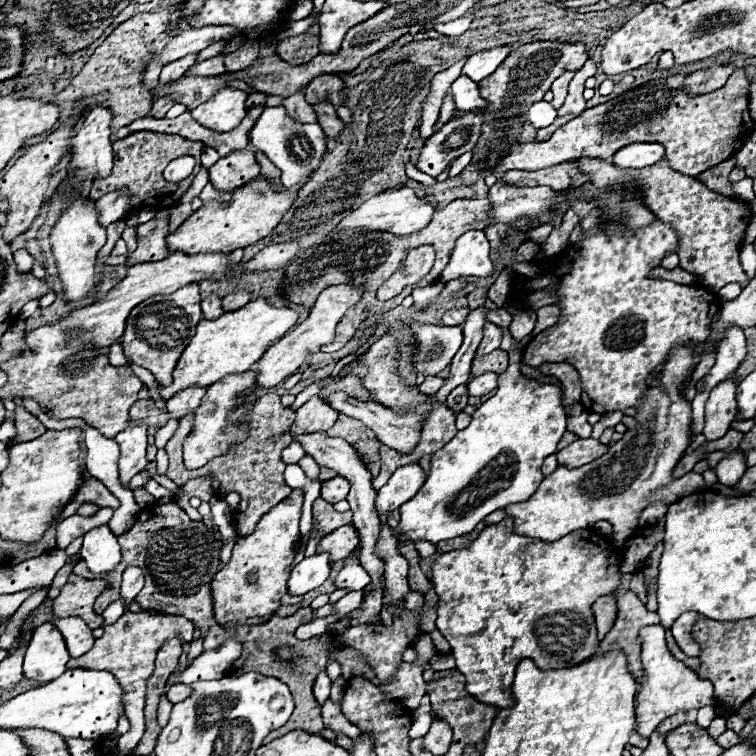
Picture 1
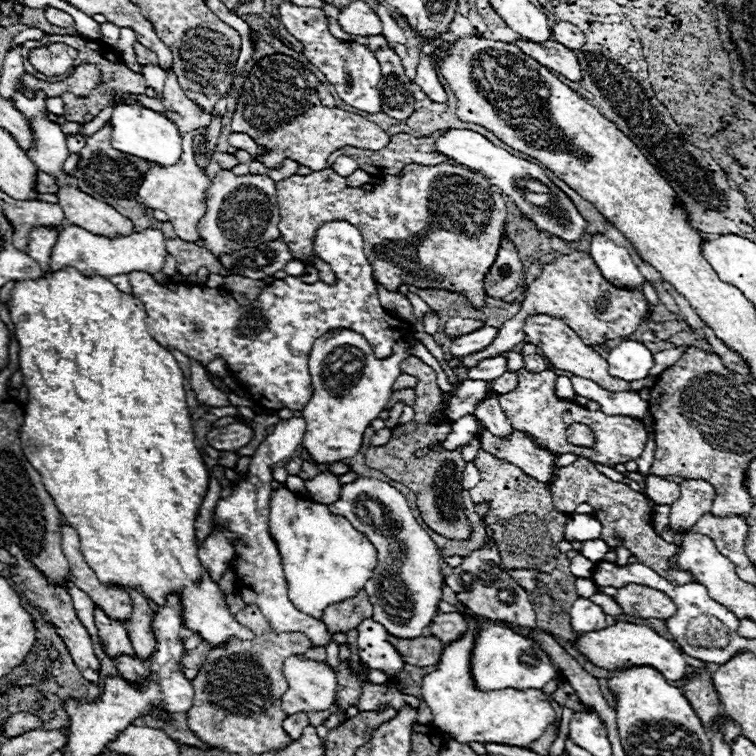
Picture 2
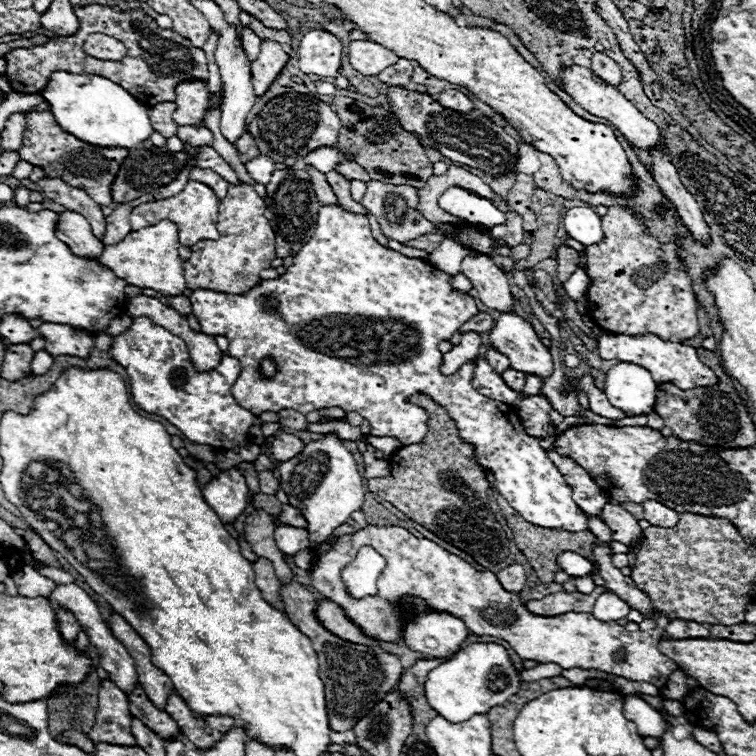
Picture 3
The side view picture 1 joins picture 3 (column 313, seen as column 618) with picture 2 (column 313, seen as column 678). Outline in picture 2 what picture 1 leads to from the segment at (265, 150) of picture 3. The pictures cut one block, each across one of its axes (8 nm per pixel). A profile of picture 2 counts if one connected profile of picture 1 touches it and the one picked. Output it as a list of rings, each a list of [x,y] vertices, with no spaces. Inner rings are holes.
[[[286,54],[264,56],[250,68],[232,116],[232,132],[246,132],[256,144],[270,150],[254,160],[266,168],[276,168],[284,158],[290,158],[318,172],[326,168],[326,158],[338,148],[354,146],[376,152],[388,144],[390,136],[374,122],[342,108],[322,106],[316,86],[318,78],[304,64]]]

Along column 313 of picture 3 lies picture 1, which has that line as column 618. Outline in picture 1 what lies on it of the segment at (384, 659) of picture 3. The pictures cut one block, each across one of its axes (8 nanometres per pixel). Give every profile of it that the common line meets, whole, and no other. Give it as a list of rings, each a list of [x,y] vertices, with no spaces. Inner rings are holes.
[[[626,592],[616,596],[616,608],[618,616],[612,626],[612,630],[606,634],[606,638],[600,642],[600,650],[604,652],[608,644],[618,644],[626,656],[628,656],[628,668],[630,674],[636,676],[636,682],[642,684],[642,664],[640,664],[640,638],[638,630],[648,624],[660,624],[660,618],[656,612],[646,610],[646,606],[638,600],[634,592]]]

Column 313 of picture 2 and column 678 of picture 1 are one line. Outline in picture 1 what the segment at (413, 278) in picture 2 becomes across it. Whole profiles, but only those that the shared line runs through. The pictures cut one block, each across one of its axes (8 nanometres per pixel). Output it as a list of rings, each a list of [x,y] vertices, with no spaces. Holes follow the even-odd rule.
[[[578,158],[580,170],[590,176],[590,182],[594,182],[596,188],[608,188],[608,186],[620,186],[620,184],[632,184],[640,182],[644,190],[644,202],[656,216],[674,228],[678,236],[678,256],[680,256],[680,268],[684,268],[690,274],[704,276],[702,286],[710,292],[718,292],[722,286],[730,282],[738,282],[740,286],[746,286],[750,278],[740,266],[738,254],[744,238],[744,230],[752,218],[750,206],[742,204],[740,200],[732,200],[724,194],[716,194],[708,190],[704,184],[694,180],[692,176],[680,174],[668,166],[668,160],[660,160],[658,164],[642,170],[624,170],[616,168],[610,162],[604,162],[600,158]]]

